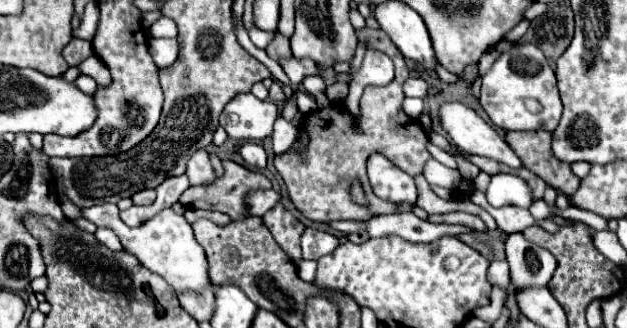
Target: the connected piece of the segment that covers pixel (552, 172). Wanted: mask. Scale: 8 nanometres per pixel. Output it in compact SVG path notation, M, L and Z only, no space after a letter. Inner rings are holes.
M509 131L505 140L511 150L521 158L523 166L533 170L555 190L571 196L579 188L579 178L571 172L571 166L559 162L551 152L551 132Z

